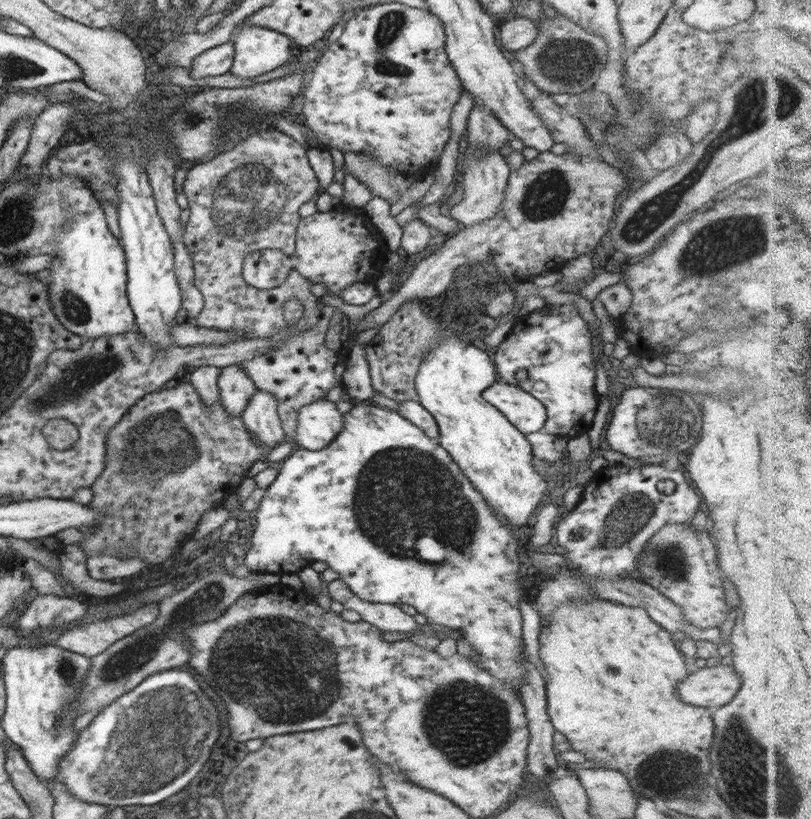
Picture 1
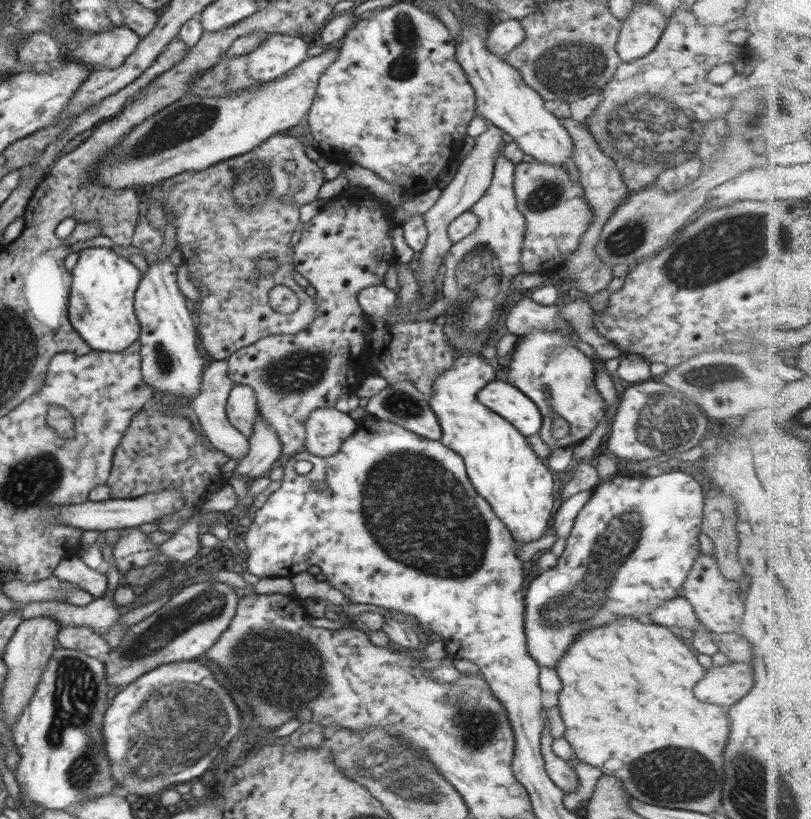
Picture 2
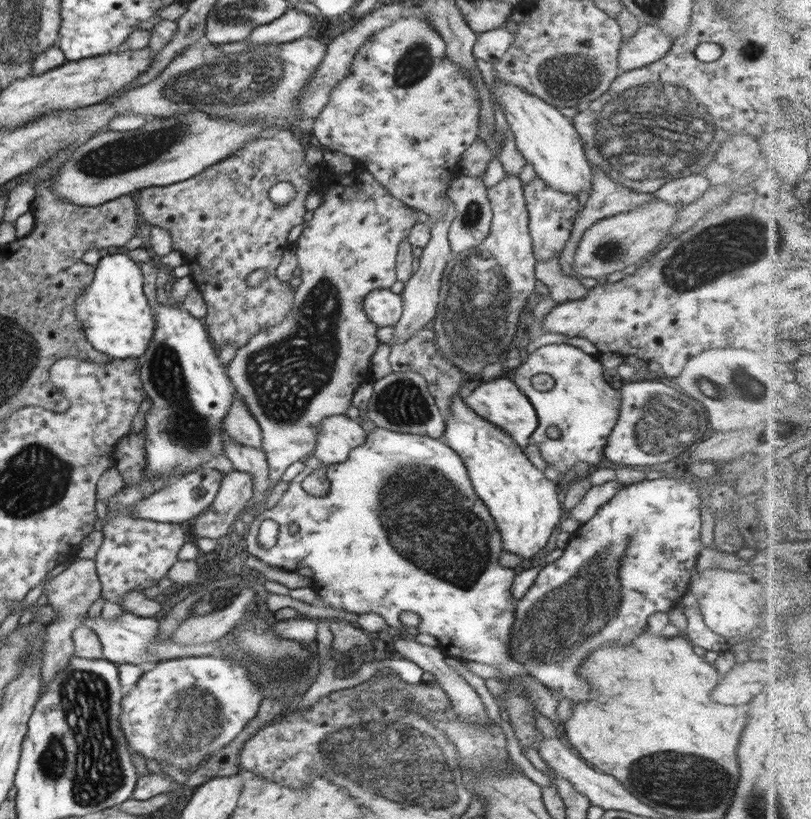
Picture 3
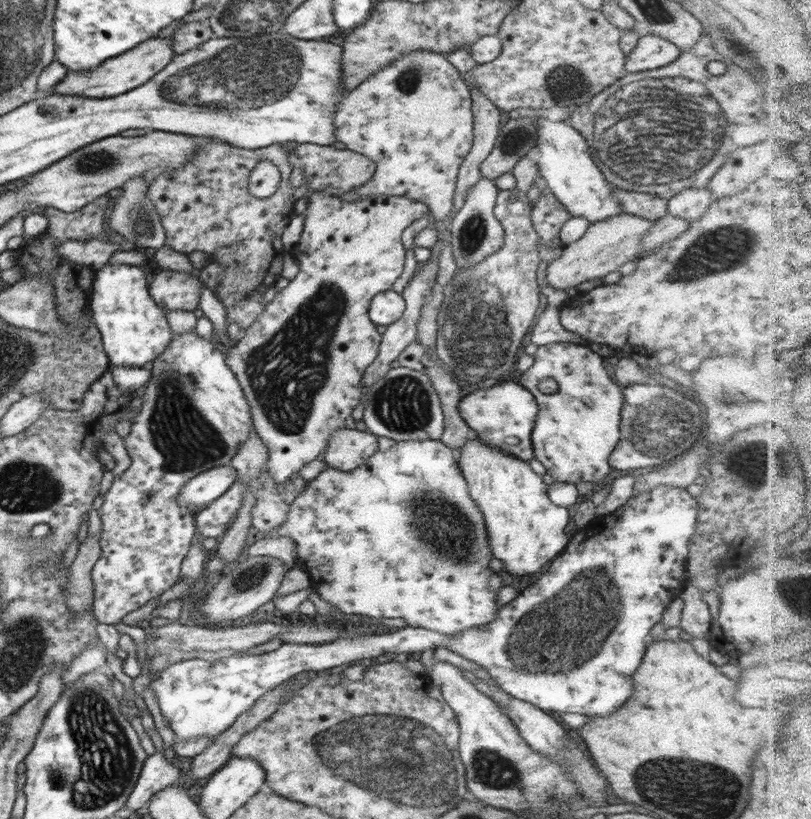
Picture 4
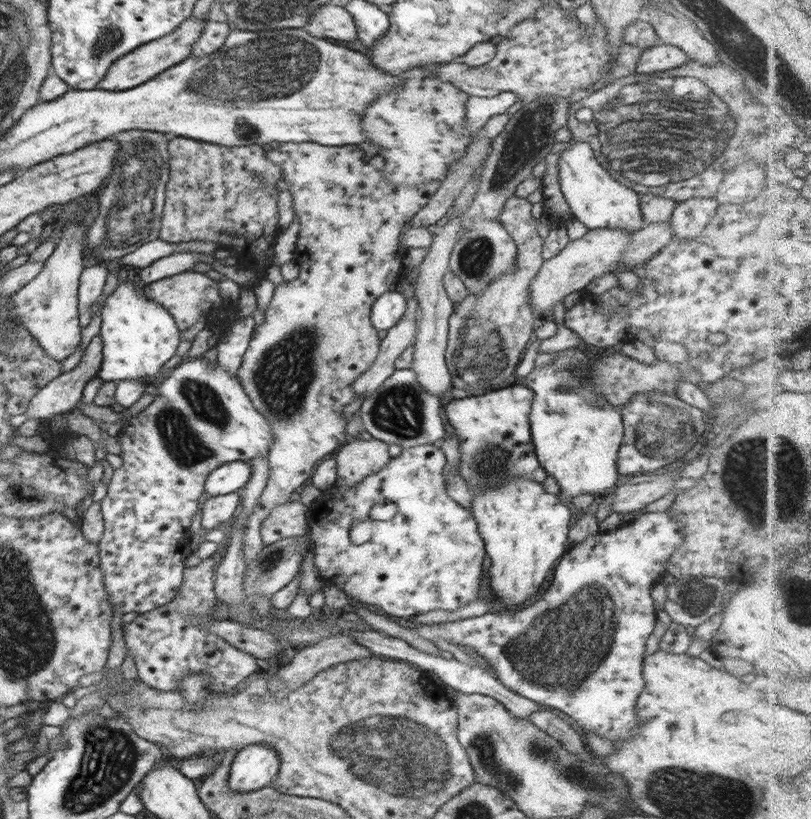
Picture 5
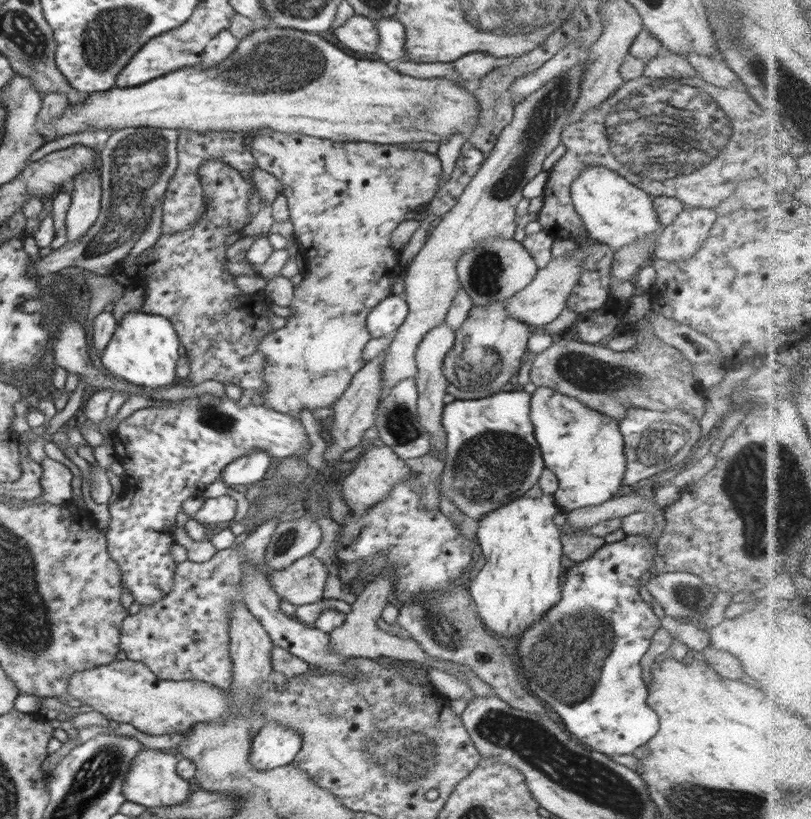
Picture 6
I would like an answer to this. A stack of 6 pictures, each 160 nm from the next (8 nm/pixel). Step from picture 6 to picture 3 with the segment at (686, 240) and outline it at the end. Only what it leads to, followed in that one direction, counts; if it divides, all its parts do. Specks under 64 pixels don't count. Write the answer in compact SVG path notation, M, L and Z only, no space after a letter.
M703 173L694 174L694 176L680 177L678 180L662 185L656 190L654 197L666 204L680 205L682 208L701 198L708 187L709 181Z

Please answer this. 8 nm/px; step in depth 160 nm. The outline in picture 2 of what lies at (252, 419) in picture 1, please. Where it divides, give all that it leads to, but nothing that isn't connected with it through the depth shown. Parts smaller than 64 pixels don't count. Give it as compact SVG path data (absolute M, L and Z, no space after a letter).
M260 415L254 424L254 436L249 438L249 448L250 452L236 467L234 473L245 476L250 483L255 478L266 476L275 465L280 464L283 449L276 432Z

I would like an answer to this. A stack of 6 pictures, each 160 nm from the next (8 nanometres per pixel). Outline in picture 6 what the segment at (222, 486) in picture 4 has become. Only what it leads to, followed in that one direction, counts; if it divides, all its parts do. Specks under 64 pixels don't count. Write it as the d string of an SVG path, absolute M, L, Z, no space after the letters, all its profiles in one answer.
M260 450L234 460L222 470L219 477L226 486L254 484L269 472L271 464L272 457L266 453L266 450Z

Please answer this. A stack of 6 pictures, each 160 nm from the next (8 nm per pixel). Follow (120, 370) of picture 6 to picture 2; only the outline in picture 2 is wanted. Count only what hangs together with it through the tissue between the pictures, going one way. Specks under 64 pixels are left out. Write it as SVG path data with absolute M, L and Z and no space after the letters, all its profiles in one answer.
M88 247L79 250L78 260L71 271L71 287L68 303L68 320L76 332L94 350L120 352L139 340L141 326L134 310L135 292L141 276L136 266L107 247Z

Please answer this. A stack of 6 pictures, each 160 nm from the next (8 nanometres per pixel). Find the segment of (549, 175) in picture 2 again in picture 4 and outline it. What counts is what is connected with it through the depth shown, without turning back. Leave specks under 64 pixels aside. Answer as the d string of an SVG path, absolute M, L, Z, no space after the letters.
M546 188L538 196L538 202L531 210L533 229L540 236L541 242L547 247L551 246L555 236L559 236L560 229L571 217L566 207L560 203Z

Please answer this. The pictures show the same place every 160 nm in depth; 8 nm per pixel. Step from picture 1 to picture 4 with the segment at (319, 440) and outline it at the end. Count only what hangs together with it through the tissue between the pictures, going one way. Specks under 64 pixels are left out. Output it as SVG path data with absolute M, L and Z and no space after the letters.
M340 428L328 440L322 459L331 468L352 472L354 468L366 464L366 460L379 451L377 439L368 432Z

